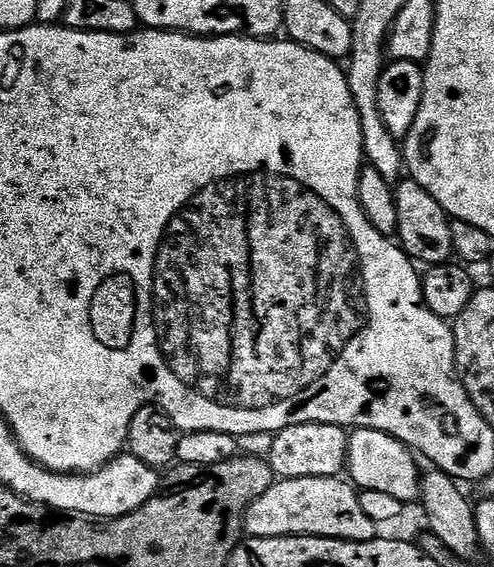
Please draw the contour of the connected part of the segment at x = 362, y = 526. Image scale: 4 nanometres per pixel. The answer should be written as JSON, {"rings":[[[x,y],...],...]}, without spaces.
{"rings":[[[304,477],[303,479],[278,479],[256,501],[246,508],[244,531],[247,536],[256,539],[279,539],[289,535],[311,535],[321,539],[346,539],[349,543],[366,543],[375,538],[376,524],[360,506],[358,491],[353,482],[342,477],[325,479],[324,477]]]}

